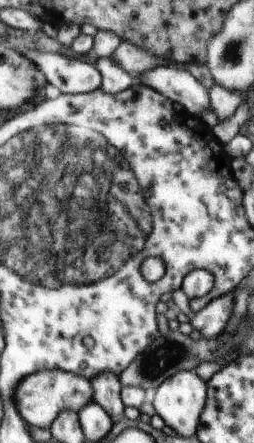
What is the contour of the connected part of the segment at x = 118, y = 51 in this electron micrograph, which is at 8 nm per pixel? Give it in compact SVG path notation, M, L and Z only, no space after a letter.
M121 41L109 57L111 57L111 61L115 65L119 65L125 73L133 77L143 73L143 71L147 71L147 69L151 69L151 67L155 67L155 65L169 64L165 59L151 55L149 50L145 51L145 49L139 49L135 45Z

